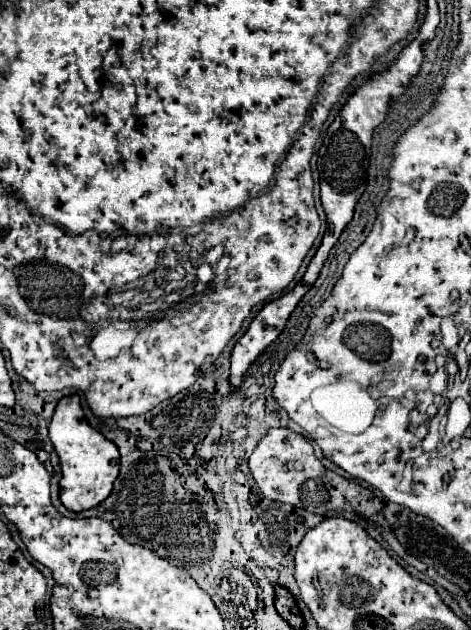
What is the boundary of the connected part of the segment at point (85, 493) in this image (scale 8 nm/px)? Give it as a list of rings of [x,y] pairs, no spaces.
[[[77,394],[59,400],[53,420],[49,424],[49,436],[61,460],[63,478],[59,484],[63,506],[73,512],[97,506],[113,490],[113,482],[119,474],[119,450],[111,440],[107,440],[101,432],[97,432],[85,422]]]

